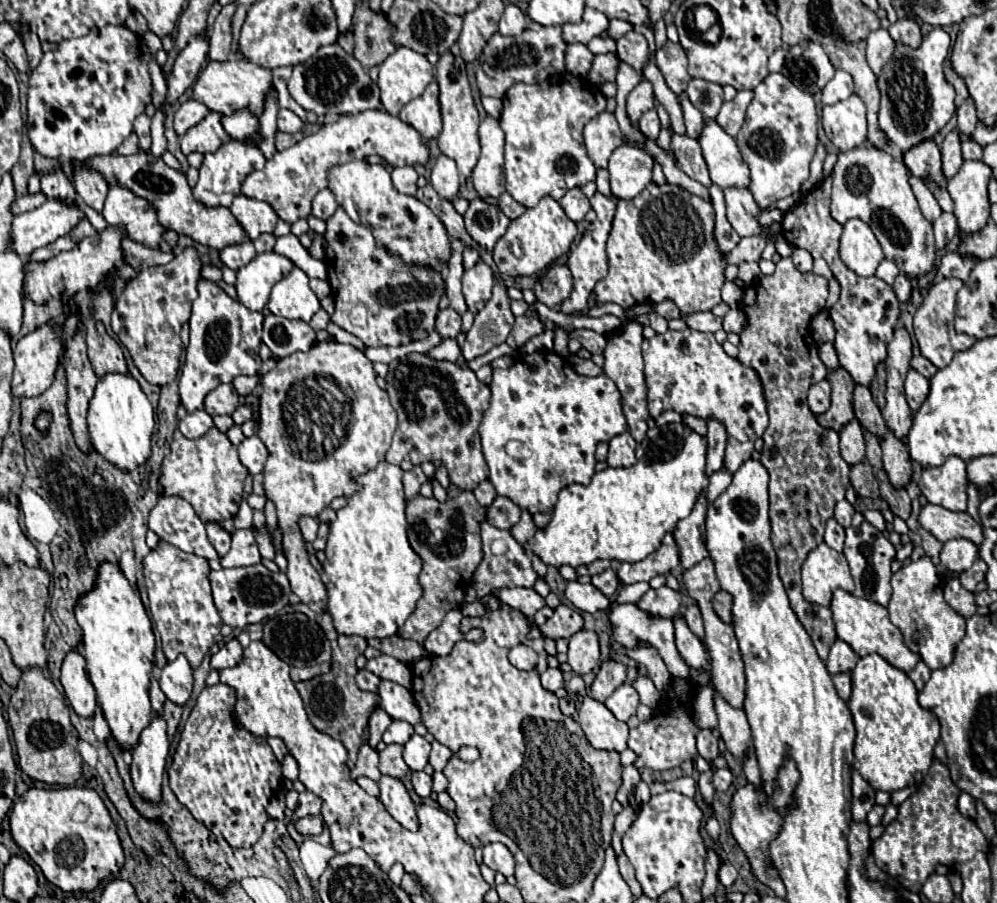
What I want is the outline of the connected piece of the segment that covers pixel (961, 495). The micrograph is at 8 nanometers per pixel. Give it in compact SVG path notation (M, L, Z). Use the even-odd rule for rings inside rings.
M951 456L943 466L925 468L919 480L919 488L931 504L953 512L967 510L967 486L965 462L957 456Z

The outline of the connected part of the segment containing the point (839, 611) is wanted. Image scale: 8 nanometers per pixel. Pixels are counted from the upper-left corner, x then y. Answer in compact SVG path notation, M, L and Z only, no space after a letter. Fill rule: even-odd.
M837 588L833 592L833 600L831 600L831 612L833 612L833 622L835 622L835 630L837 630L837 638L847 642L859 656L869 656L873 652L877 652L879 656L883 656L889 664L893 664L895 668L909 672L917 662L919 656L913 654L905 644L903 644L903 636L901 632L891 624L887 608L873 602L873 600L865 600L865 598L857 598L841 588Z

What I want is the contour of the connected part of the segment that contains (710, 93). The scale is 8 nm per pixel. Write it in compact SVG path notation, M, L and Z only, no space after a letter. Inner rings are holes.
M693 78L689 82L687 96L709 118L715 118L723 104L723 88L719 84L713 84L701 78Z

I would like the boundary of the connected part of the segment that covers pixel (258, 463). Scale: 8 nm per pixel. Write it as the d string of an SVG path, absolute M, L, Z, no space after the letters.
M257 436L245 438L245 440L239 444L239 460L241 460L241 464L249 470L251 476L263 472L263 466L265 466L267 456L269 456L269 452L267 452L265 444L263 444Z

